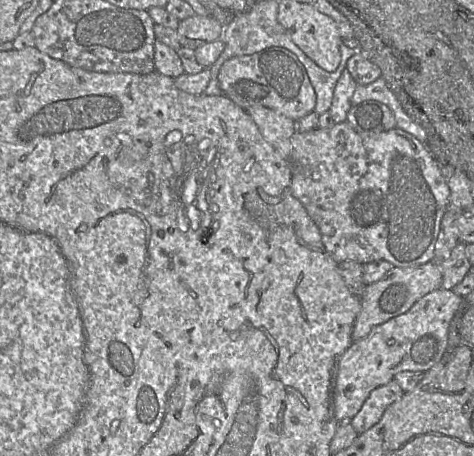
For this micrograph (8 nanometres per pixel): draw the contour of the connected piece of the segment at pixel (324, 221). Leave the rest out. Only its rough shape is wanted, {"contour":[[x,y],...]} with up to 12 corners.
{"contour":[[296,131],[292,194],[337,263],[434,261],[450,191],[426,146]]}

